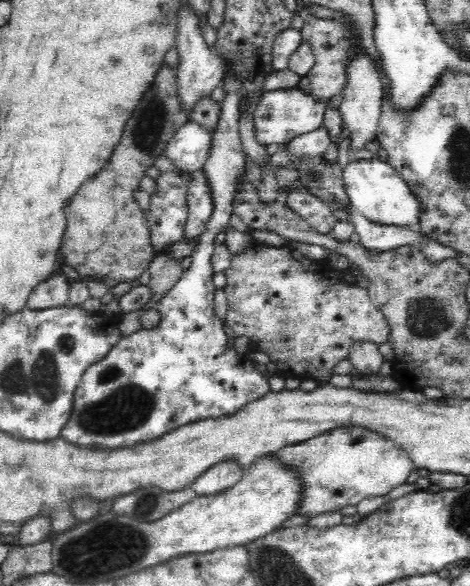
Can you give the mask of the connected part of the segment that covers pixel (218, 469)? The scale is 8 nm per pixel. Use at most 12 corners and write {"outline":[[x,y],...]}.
{"outline":[[234,461],[218,462],[200,475],[191,489],[214,497],[242,479]]}

